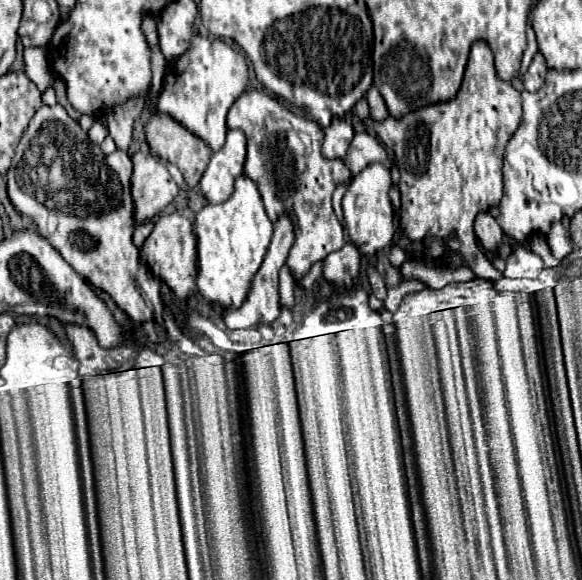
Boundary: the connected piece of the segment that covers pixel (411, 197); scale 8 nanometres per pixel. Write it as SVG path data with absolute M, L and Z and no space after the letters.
M477 40L471 46L469 62L465 68L463 84L457 96L449 102L437 102L423 106L415 112L407 112L401 118L387 116L385 120L369 120L377 138L393 150L395 164L401 172L401 224L405 234L411 240L423 240L427 236L439 236L447 240L453 252L459 252L467 266L475 272L477 278L483 280L499 280L503 274L493 268L493 264L485 258L481 248L477 246L473 220L479 212L497 206L503 196L503 152L517 130L521 120L521 96L519 92L505 80L501 80L493 66L493 52L487 42Z

